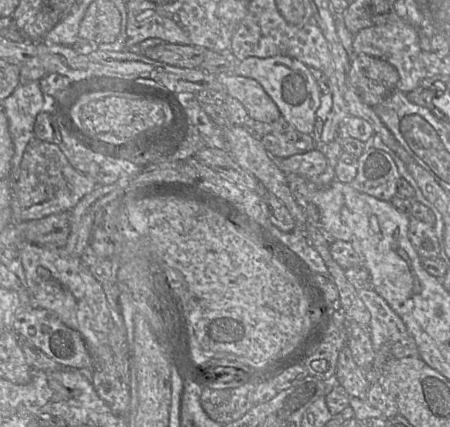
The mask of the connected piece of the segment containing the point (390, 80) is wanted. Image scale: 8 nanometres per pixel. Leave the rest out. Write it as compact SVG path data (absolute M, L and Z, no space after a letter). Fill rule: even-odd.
M354 54L351 56L350 81L361 100L374 108L396 89L399 74L385 60Z

